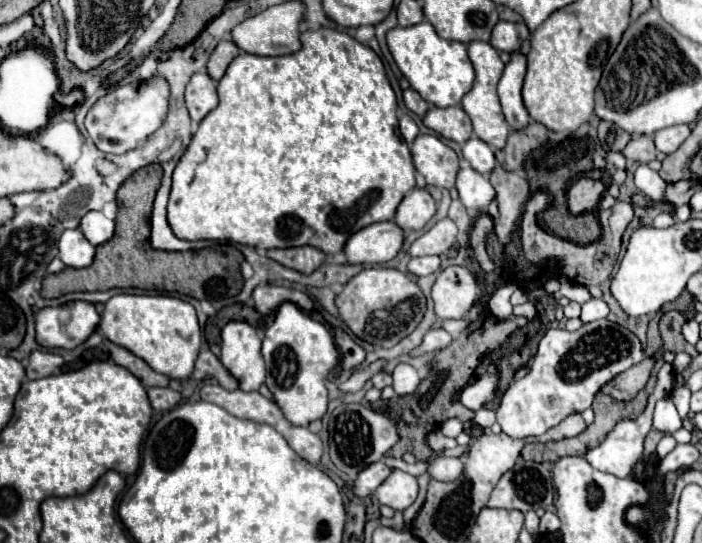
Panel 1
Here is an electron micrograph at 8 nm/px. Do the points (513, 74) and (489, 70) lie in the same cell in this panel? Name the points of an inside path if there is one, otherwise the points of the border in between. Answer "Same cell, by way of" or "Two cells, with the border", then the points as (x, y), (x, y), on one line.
Two cells, with the border (506, 64), (497, 86), (497, 94), (505, 120), (510, 126), (510, 131)

